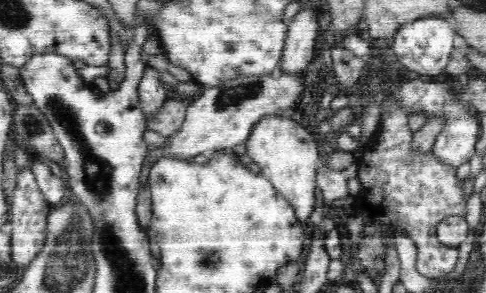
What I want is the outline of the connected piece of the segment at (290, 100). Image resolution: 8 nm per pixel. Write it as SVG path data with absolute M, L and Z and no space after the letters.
M277 68L274 72L258 76L242 76L228 79L216 87L202 89L195 97L186 102L187 114L181 130L169 138L167 148L158 150L152 148L148 156L151 161L168 155L188 159L199 153L211 154L217 150L228 148L245 142L255 129L255 125L267 119L268 116L280 116L282 111L288 111L296 105L298 97L306 89L304 72Z

